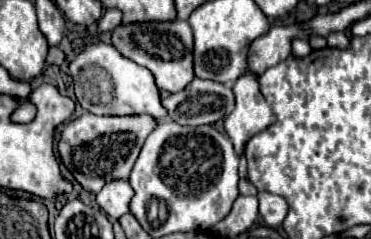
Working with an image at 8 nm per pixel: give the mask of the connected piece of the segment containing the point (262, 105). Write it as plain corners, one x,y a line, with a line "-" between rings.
247,73
237,79
233,93
235,109
225,119
225,133
233,141
235,153
243,155
247,141
275,123
275,113
263,99
257,79
251,79

